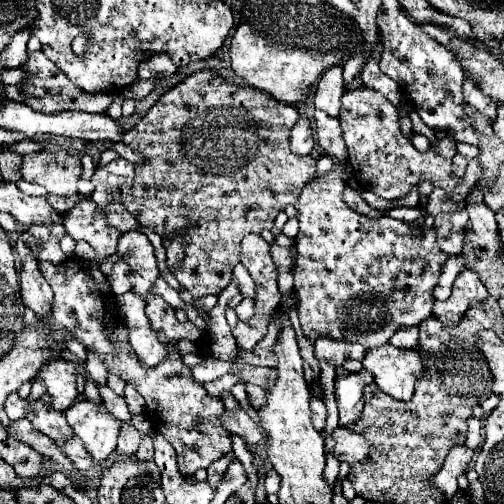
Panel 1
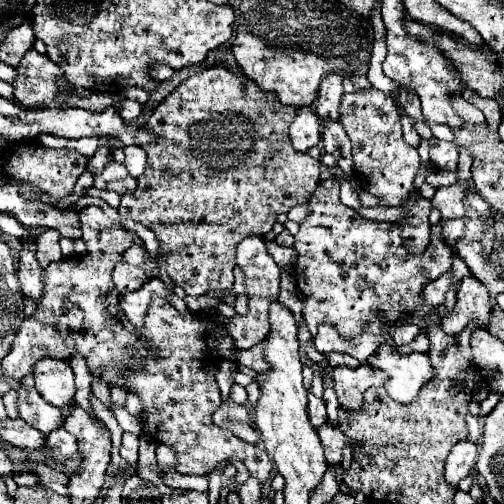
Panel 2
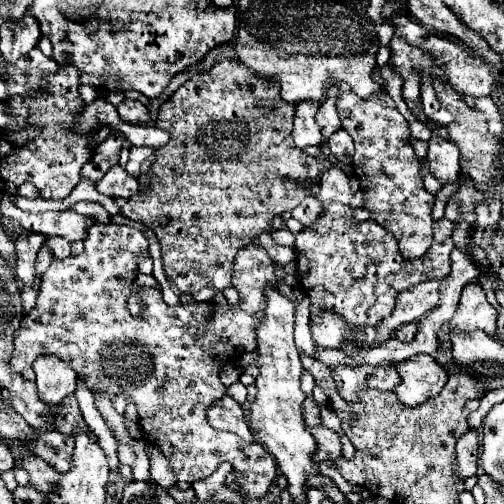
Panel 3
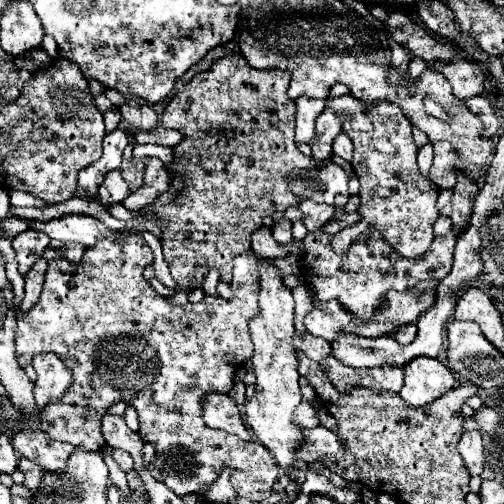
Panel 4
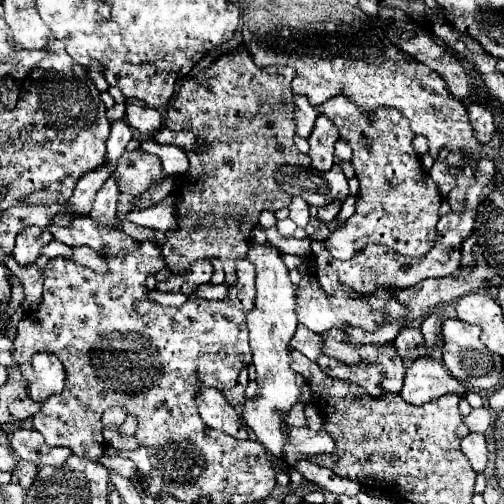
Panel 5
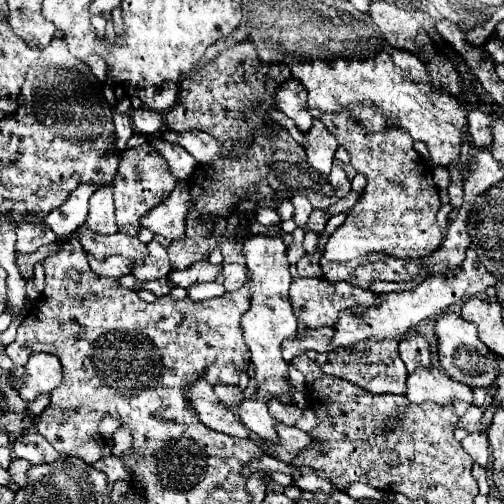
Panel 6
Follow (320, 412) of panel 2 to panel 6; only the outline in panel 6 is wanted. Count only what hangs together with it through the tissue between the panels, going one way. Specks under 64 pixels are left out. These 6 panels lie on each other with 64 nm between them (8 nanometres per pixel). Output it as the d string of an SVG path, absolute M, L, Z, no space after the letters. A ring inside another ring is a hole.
M274 398L268 402L268 410L278 422L288 426L294 426L294 422L302 416L302 410L296 404L280 404L280 400Z

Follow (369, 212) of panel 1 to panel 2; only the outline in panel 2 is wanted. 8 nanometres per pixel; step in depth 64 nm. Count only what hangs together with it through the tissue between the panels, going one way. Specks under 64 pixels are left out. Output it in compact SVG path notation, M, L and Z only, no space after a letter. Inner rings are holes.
M338 176L338 182L340 182L340 200L342 200L342 204L346 204L346 206L350 206L350 208L360 208L362 204L360 204L360 200L358 200L358 194L354 192L354 188L350 186L350 182L348 180L344 180L344 178L340 178Z

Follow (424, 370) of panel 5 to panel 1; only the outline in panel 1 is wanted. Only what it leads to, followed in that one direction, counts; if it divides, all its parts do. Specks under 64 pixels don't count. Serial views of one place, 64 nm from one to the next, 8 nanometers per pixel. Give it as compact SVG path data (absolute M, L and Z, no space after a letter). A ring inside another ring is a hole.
M392 344L372 348L362 364L374 374L382 392L402 402L412 400L414 384L424 374L424 364L418 350L396 348Z

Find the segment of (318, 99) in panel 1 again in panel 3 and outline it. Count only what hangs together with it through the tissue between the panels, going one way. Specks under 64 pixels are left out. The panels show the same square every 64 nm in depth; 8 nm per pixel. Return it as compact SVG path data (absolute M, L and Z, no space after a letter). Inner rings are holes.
M330 86L326 94L328 94L328 98L322 102L320 112L316 114L316 122L322 130L322 144L326 144L328 138L342 128L338 112L336 112L336 94L338 94L338 90L334 86Z

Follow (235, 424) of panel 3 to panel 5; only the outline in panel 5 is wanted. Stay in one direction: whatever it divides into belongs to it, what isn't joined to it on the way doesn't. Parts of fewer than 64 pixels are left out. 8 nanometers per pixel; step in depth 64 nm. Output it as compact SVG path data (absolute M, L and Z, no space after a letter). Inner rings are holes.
M200 388L196 394L196 402L198 402L198 412L200 418L204 420L204 424L208 428L214 430L222 430L234 438L248 438L246 428L242 426L240 416L236 414L236 410L224 400L224 396L220 396L220 390L216 388Z

